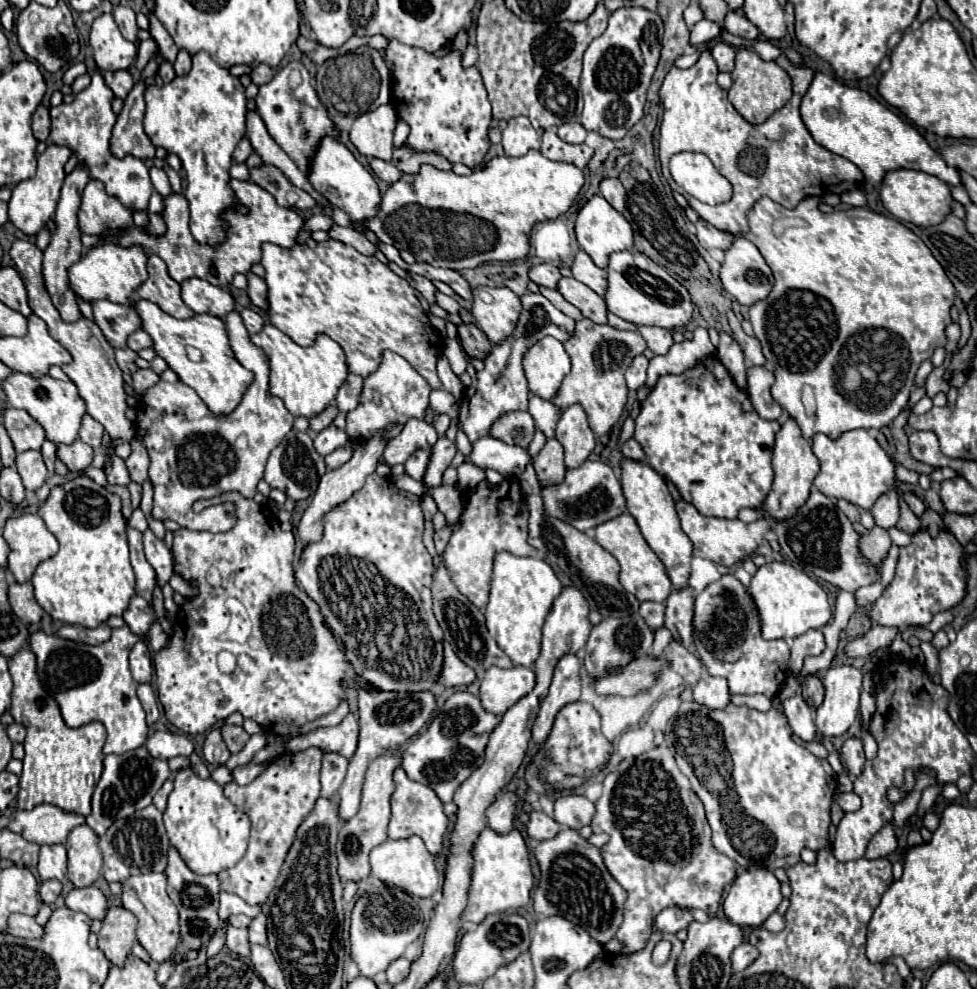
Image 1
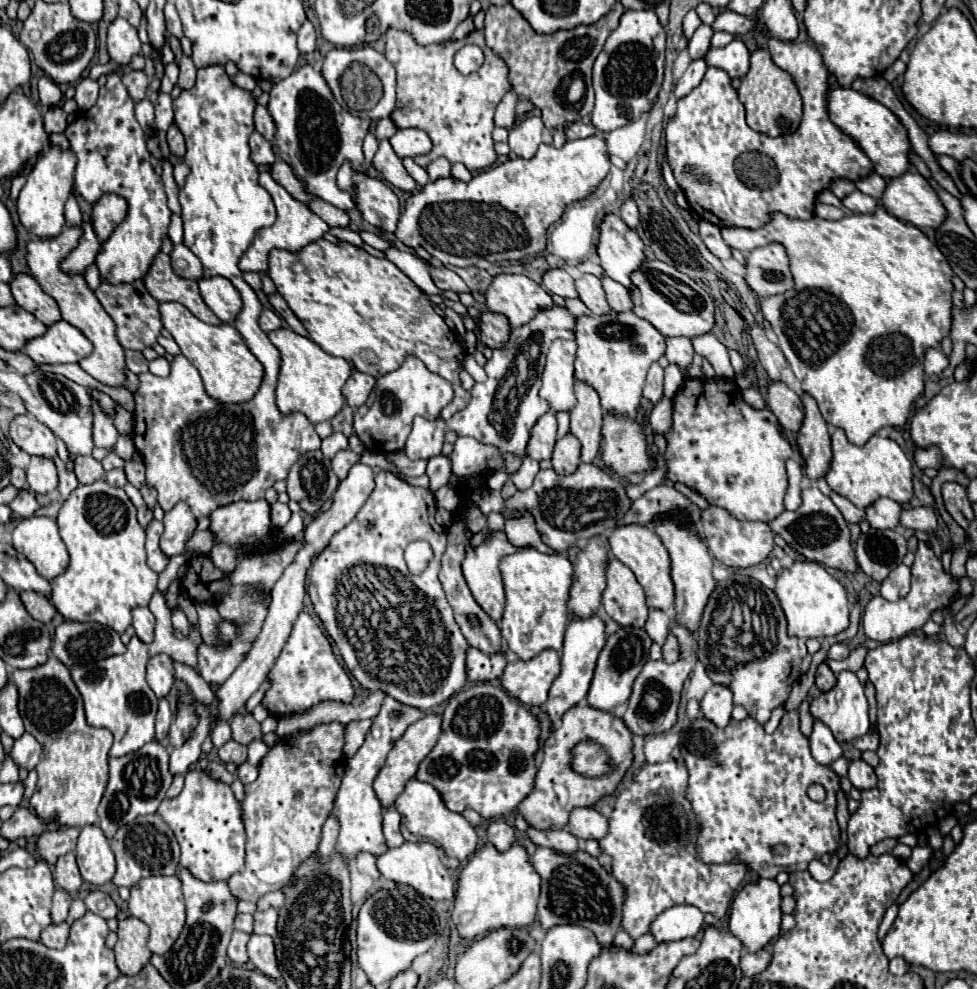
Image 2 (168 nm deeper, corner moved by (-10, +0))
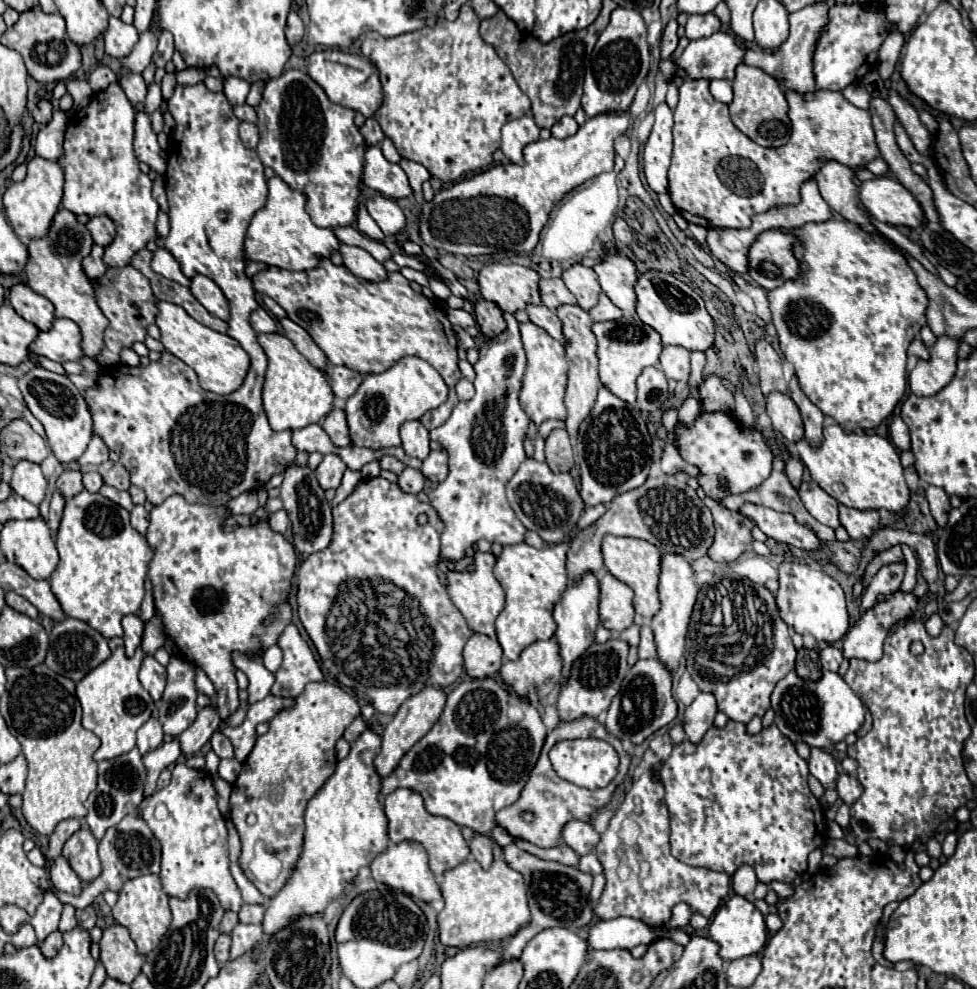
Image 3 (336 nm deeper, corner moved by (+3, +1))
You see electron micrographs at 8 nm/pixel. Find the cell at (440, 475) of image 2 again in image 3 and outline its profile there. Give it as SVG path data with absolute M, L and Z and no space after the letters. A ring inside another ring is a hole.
M405 468L399 476L397 476L397 484L403 492L407 494L419 494L423 490L425 478L421 474L421 470L413 470L413 468Z

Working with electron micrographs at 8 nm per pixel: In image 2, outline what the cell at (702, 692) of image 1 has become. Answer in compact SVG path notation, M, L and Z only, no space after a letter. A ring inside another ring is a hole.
M714 683L702 697L700 705L702 705L702 713L706 719L716 723L718 727L726 727L732 715L732 707L734 707L732 691L726 685Z

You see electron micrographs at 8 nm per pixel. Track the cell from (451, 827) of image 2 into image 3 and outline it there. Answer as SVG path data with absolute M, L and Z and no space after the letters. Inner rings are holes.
M395 790L389 796L385 796L385 814L389 818L389 838L391 842L403 842L403 840L413 840L423 844L423 848L429 854L429 868L433 874L443 874L461 862L469 858L469 846L465 838L461 836L461 830L455 822L447 818L435 818L423 810L423 798L415 794L413 790Z

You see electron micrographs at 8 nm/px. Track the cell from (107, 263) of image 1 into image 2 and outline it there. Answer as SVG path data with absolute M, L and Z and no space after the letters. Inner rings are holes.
M118 73L108 75L108 83L100 87L96 105L78 113L78 117L68 123L64 135L78 157L74 189L90 203L98 201L102 193L116 193L128 201L126 219L116 227L116 233L100 245L96 255L94 265L100 271L100 281L120 285L144 279L160 251L172 211L166 205L164 183L148 161L146 135L134 117L134 99L128 95Z

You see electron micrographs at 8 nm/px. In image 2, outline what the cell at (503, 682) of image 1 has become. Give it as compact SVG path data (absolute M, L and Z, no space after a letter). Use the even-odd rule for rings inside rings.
M542 651L530 661L508 663L502 673L502 689L516 701L540 707L548 699L548 691L560 673L560 657L556 651Z

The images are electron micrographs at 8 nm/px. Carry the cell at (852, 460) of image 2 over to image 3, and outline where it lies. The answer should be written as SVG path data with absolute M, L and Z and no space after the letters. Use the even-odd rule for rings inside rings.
M831 424L823 430L823 442L813 448L807 440L795 444L803 464L809 468L811 478L839 504L857 510L889 510L901 512L909 504L909 488L903 478L903 466L899 462L897 448L879 434L855 434L845 432L839 424Z

